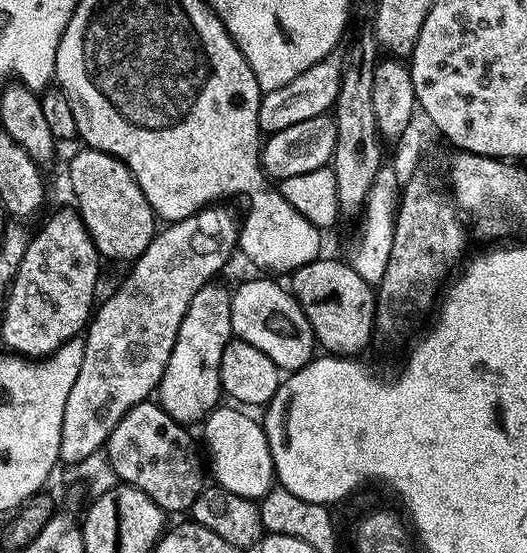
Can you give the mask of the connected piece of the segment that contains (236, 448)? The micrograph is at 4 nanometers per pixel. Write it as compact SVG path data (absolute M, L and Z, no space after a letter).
M224 407L214 408L202 426L204 440L208 443L207 455L210 457L211 475L213 472L216 475L215 483L230 494L238 494L247 500L259 501L272 491L276 475L263 423L257 417L255 420L254 417L247 416L248 412L239 407Z

